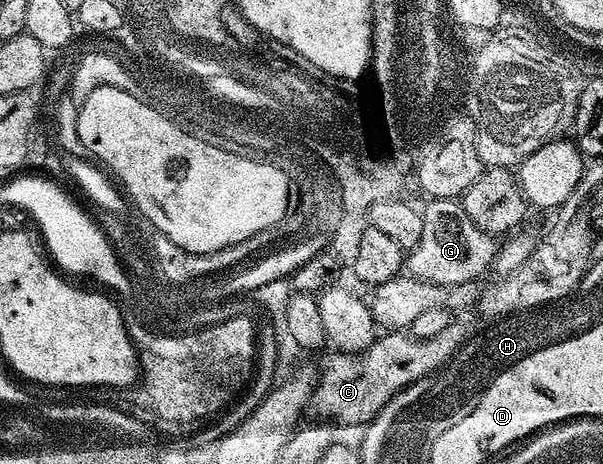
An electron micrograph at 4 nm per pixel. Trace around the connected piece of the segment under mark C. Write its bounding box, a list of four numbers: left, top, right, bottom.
[310,320,470,427]

